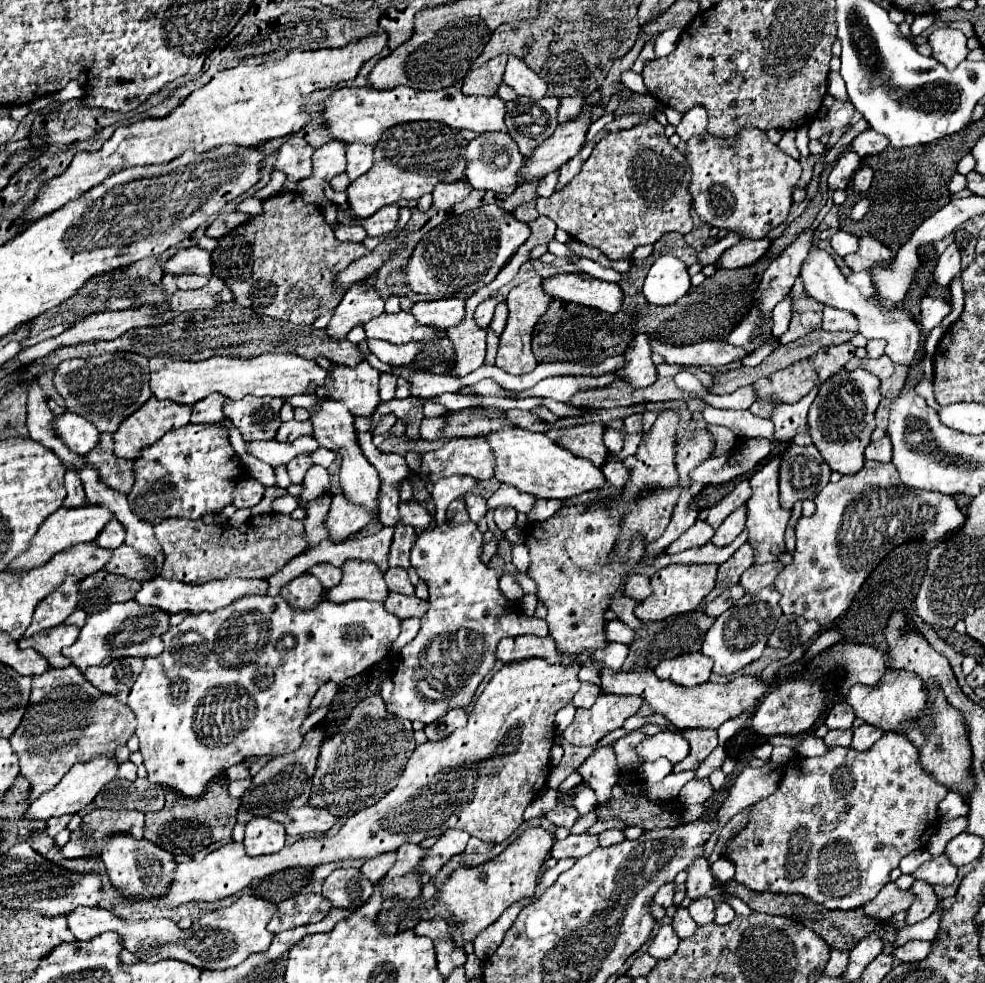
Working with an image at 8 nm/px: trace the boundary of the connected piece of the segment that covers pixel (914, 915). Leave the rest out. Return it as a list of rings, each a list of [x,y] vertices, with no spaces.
[[[915,881],[911,891],[917,895],[917,899],[913,901],[911,909],[907,911],[907,923],[917,923],[927,919],[939,905],[939,899],[933,891],[931,885],[927,885],[925,881]]]

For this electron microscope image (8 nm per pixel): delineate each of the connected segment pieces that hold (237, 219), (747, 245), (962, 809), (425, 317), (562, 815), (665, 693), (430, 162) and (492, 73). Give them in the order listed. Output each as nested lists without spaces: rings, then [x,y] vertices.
[[[221,213],[217,215],[217,219],[205,229],[205,235],[207,237],[221,237],[221,235],[227,235],[233,227],[237,227],[239,223],[245,223],[249,219],[247,213]]]
[[[741,239],[737,245],[729,247],[719,259],[717,259],[717,267],[719,269],[737,269],[737,267],[745,267],[751,265],[755,261],[759,261],[767,247],[771,245],[771,239]]]
[[[953,791],[939,803],[939,819],[943,819],[943,821],[967,815],[967,811],[969,811],[969,803],[965,803],[963,797]]]
[[[441,299],[441,301],[419,301],[411,309],[413,317],[421,325],[431,325],[439,329],[447,329],[457,325],[465,315],[463,299]]]
[[[557,799],[557,807],[555,807],[553,811],[549,811],[545,817],[547,817],[555,827],[571,829],[581,815],[579,815],[579,811],[577,811],[573,805],[567,805],[567,803],[563,803],[561,799]]]
[[[609,667],[599,669],[601,673],[601,693],[611,695],[637,695],[643,701],[649,703],[649,707],[663,715],[673,727],[719,727],[723,721],[737,717],[739,713],[751,709],[765,693],[767,687],[759,681],[759,677],[737,677],[725,685],[715,683],[703,683],[695,687],[683,687],[677,683],[669,683],[659,679],[651,667],[631,667],[631,671],[611,671]]]
[[[435,121],[403,123],[387,129],[375,145],[375,163],[371,171],[349,183],[347,203],[359,217],[369,217],[377,209],[399,199],[419,199],[431,193],[439,181],[457,181],[463,177],[463,141],[457,129]]]
[[[497,55],[491,61],[483,63],[481,67],[469,71],[469,75],[463,79],[463,93],[467,95],[495,95],[497,87],[501,85],[503,67],[507,63],[507,55]]]

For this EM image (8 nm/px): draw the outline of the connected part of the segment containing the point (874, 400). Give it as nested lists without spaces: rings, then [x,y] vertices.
[[[863,369],[855,371],[839,371],[831,379],[827,379],[817,399],[809,409],[809,429],[813,437],[813,445],[823,455],[825,463],[831,471],[841,475],[855,475],[865,465],[865,447],[869,445],[869,437],[875,429],[875,409],[881,401],[879,393],[879,379]]]

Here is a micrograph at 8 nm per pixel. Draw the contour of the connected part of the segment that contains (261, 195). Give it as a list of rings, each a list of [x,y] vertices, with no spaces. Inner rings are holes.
[[[275,171],[275,173],[271,173],[269,183],[267,183],[263,189],[259,189],[253,197],[255,197],[255,199],[267,199],[267,197],[273,197],[273,195],[277,195],[277,193],[283,191],[285,181],[287,181],[287,175],[281,173],[281,171]]]

